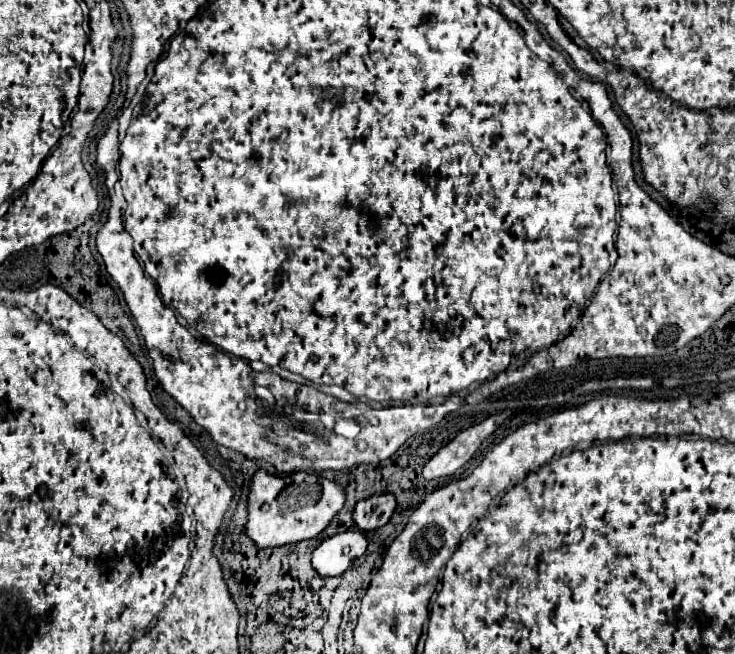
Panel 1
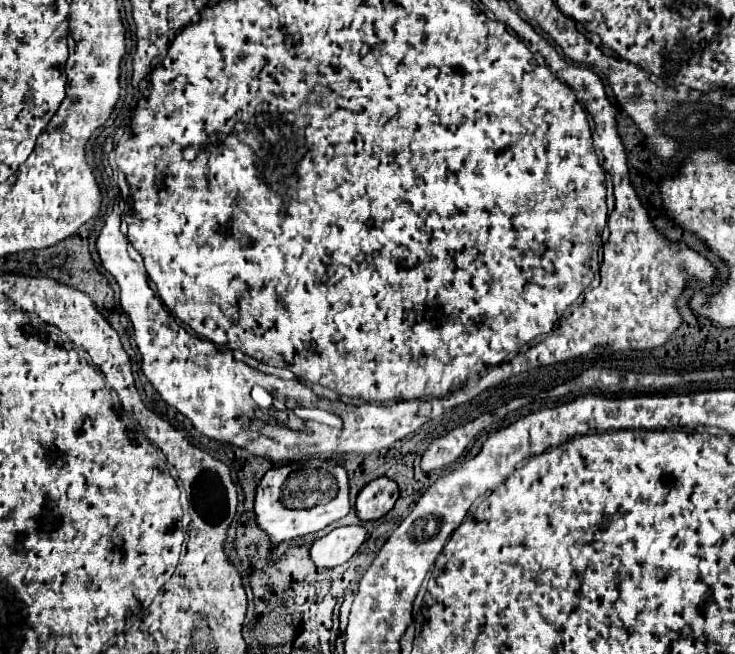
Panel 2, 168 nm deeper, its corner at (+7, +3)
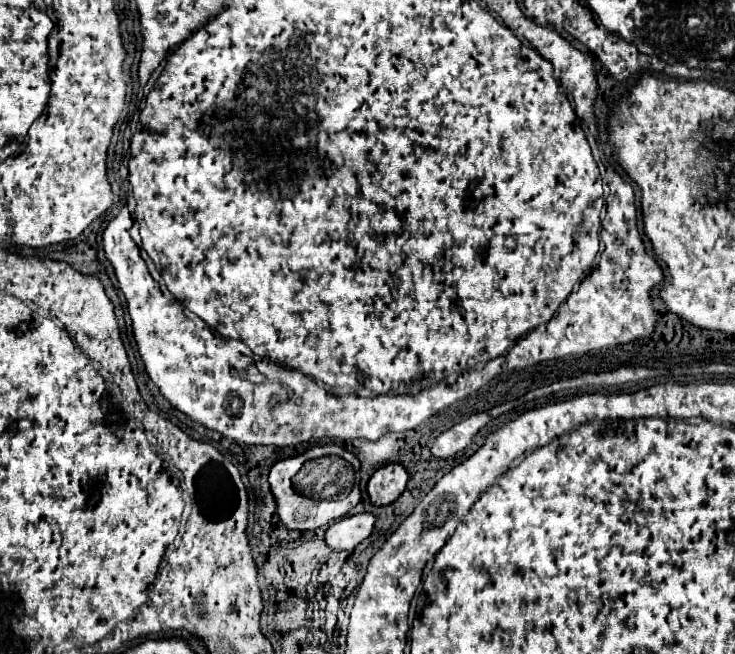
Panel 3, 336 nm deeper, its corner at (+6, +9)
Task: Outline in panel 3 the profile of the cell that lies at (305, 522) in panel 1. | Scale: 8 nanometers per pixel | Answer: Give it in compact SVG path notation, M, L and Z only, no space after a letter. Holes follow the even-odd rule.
M336 443L316 445L296 457L274 463L268 483L276 501L276 515L280 517L280 523L288 529L312 531L342 519L360 501L358 471L360 461Z

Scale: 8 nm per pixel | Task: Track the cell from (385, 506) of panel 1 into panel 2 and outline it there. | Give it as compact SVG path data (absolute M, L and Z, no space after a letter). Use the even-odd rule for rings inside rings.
M379 477L363 487L363 491L357 497L357 517L361 521L373 521L381 519L397 501L399 487L389 477Z

